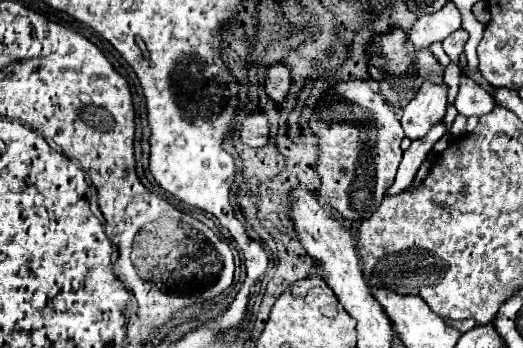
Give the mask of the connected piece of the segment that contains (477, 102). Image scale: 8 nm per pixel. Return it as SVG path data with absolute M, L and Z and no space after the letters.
M464 78L464 80L460 80L460 90L458 90L454 106L464 116L484 116L484 114L492 112L496 102L472 78Z

